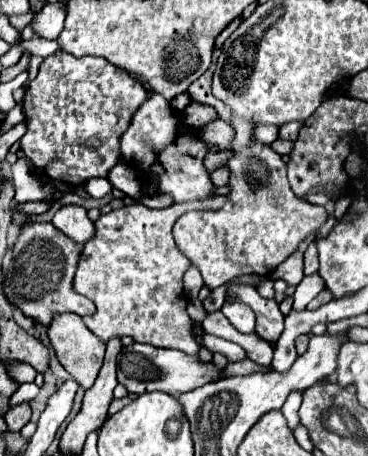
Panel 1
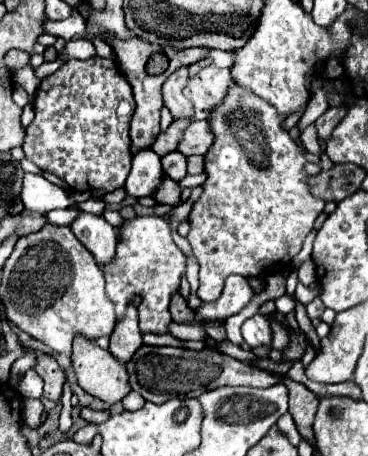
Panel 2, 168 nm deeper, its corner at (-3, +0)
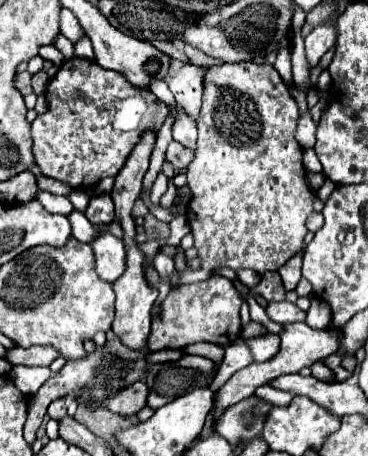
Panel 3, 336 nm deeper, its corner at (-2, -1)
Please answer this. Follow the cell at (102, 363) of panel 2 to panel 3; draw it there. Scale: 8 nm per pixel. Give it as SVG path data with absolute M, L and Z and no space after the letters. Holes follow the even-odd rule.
M135 381L133 385L119 389L119 393L105 399L105 407L119 415L135 415L147 403L147 385L143 381Z

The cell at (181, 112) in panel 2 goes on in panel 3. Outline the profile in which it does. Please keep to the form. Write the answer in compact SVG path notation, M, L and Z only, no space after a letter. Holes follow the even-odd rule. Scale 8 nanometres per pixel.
M181 113L173 125L173 139L187 145L189 149L195 149L195 141L197 141L197 121L187 115Z

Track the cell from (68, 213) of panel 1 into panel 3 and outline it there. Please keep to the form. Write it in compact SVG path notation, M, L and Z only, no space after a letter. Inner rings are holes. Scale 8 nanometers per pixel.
M101 231L91 243L95 253L95 269L103 281L113 283L125 271L125 245L109 231Z

